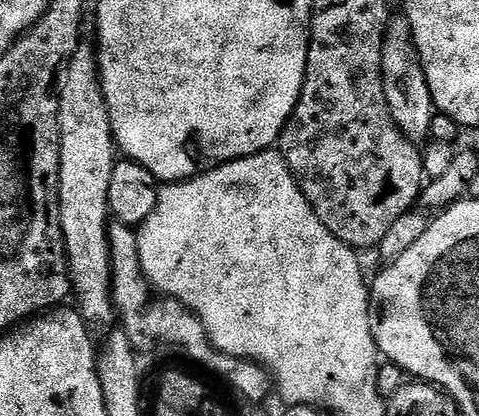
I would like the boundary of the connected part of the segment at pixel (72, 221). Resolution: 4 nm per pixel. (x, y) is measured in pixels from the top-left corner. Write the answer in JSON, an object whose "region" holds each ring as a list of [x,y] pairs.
{"region":[[[88,41],[81,42],[80,48],[70,57],[68,64],[56,77],[58,97],[58,125],[60,126],[60,224],[64,234],[64,248],[68,254],[68,273],[72,277],[75,306],[85,323],[95,325],[113,318],[112,278],[110,277],[110,245],[108,244],[108,194],[110,173],[118,162],[116,138],[112,136],[112,122],[106,105],[106,97],[100,84],[100,61],[98,51]]]}

